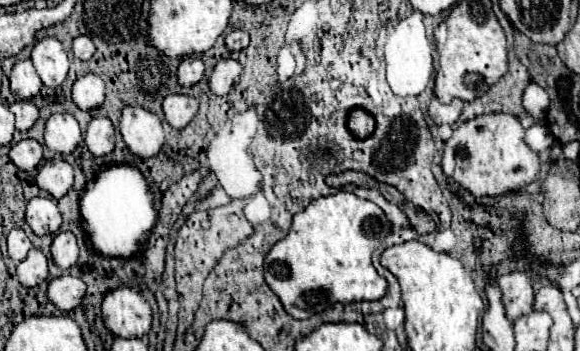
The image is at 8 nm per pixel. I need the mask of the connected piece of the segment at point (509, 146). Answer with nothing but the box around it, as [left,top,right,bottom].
[443,113,539,195]

